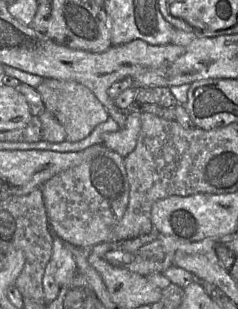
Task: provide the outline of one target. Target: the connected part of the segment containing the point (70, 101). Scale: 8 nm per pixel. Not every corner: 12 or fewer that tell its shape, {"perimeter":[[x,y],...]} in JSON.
{"perimeter":[[46,78],[36,90],[68,142],[110,117],[75,81]]}

